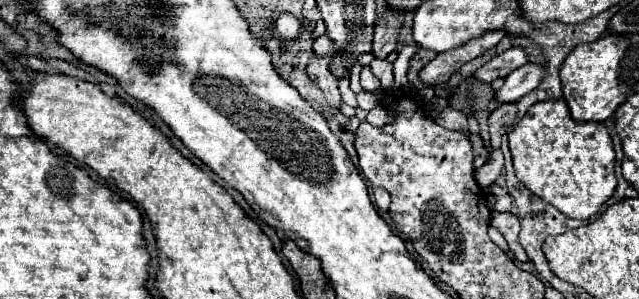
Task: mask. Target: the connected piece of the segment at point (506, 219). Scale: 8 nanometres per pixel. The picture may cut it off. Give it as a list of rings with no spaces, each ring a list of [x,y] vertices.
[[[495,211],[493,213],[493,219],[491,219],[491,225],[501,231],[501,235],[505,237],[505,241],[509,243],[509,249],[515,253],[517,261],[521,261],[521,263],[529,261],[525,249],[517,241],[517,235],[519,235],[519,219],[515,215],[511,215],[511,213],[497,213]]]

